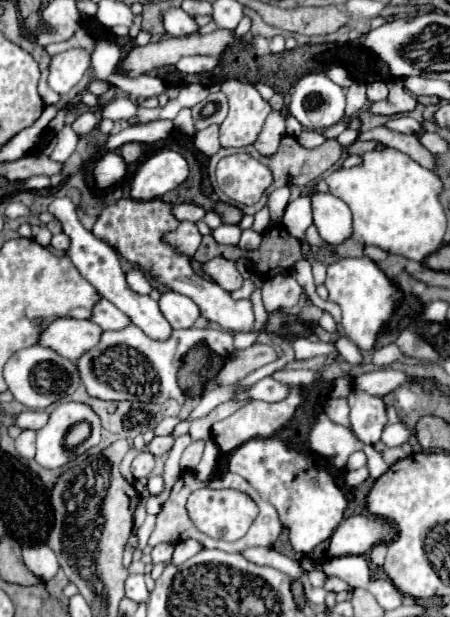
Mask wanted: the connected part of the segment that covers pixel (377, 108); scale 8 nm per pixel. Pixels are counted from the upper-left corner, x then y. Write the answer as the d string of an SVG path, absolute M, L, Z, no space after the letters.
M392 81L390 85L390 97L386 101L372 103L368 109L376 115L400 115L400 113L410 113L416 107L416 97L412 97L402 81Z

